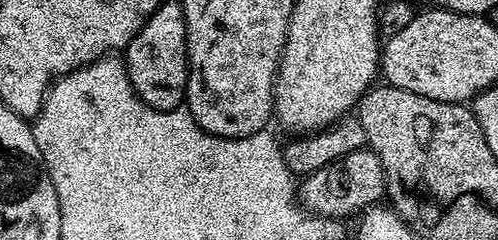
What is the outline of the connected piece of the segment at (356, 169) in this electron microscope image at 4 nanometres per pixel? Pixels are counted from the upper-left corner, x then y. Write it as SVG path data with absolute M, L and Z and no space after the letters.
M370 149L350 152L307 176L299 184L298 199L305 211L327 220L347 220L347 215L359 216L369 207L379 204L386 195L382 161Z

